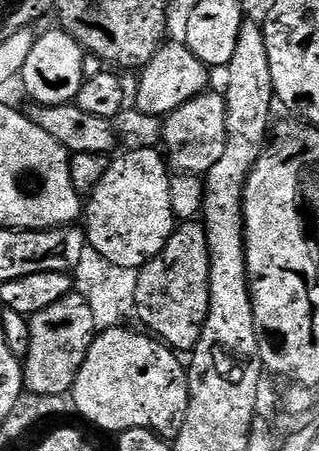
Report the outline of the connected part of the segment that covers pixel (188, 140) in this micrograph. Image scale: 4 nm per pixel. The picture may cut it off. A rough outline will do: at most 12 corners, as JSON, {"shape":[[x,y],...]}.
{"shape":[[204,92],[161,122],[176,171],[205,176],[227,143],[227,100]]}

